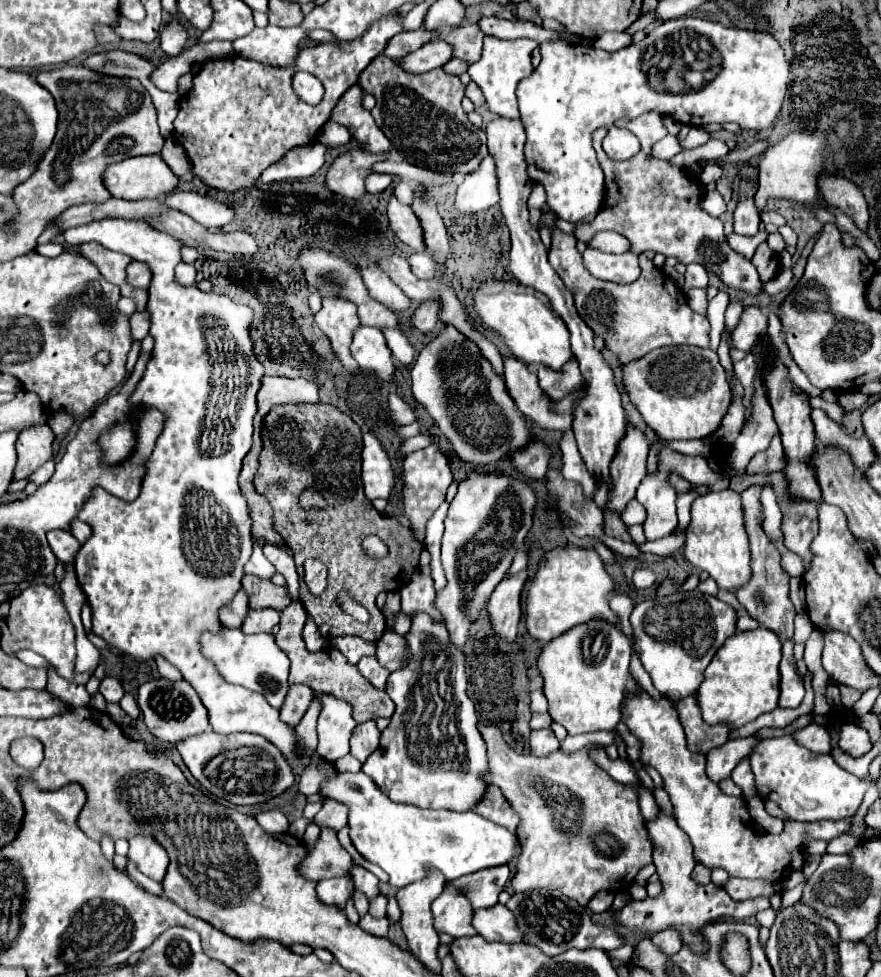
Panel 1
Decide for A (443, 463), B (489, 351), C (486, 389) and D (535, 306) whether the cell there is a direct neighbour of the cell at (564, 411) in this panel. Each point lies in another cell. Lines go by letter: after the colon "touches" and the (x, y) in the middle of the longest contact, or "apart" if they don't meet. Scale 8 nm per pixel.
A: apart
B: touches (503, 365)
C: touches (515, 403)
D: touches (521, 360)

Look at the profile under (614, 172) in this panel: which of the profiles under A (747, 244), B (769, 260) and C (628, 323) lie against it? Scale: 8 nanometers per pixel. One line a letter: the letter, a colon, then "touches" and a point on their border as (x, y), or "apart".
A: touches (734, 249)
B: touches (756, 270)
C: touches (609, 280)

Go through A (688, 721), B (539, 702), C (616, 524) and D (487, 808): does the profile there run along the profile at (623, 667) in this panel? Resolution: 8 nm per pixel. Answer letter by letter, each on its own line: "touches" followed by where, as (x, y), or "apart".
A: apart
B: touches (546, 699)
C: apart
D: apart

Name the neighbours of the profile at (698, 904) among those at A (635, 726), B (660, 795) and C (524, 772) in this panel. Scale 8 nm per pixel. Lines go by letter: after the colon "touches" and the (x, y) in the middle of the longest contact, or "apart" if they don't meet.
A: touches (689, 838)
B: touches (665, 813)
C: touches (651, 842)

